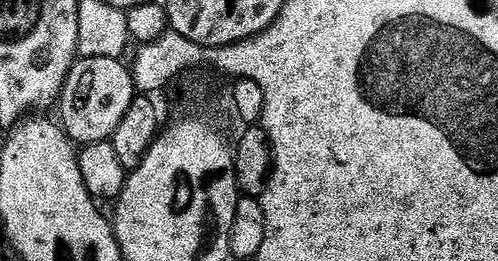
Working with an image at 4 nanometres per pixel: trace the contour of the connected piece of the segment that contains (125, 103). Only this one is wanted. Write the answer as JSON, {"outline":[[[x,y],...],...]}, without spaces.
{"outline":[[[90,56],[74,63],[59,97],[59,123],[74,145],[104,144],[115,134],[119,122],[123,122],[131,102],[135,99],[135,89],[132,71],[126,65],[124,68],[121,63],[118,58]]]}

